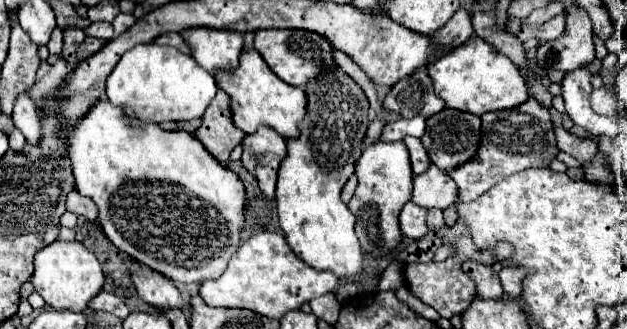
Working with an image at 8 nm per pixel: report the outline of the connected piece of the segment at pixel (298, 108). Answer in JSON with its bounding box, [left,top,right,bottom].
[215,48,305,138]

